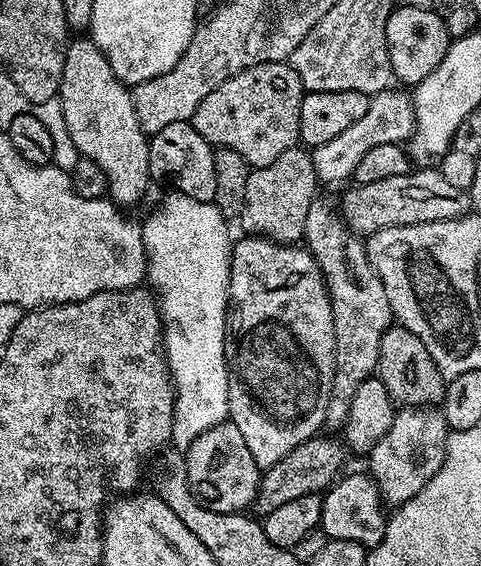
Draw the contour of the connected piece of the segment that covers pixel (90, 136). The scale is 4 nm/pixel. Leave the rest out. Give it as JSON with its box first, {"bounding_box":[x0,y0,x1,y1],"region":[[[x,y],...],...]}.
{"bounding_box":[59,37,151,208],"region":[[[92,37],[72,39],[63,60],[63,80],[59,91],[61,122],[69,142],[80,157],[95,160],[107,176],[108,197],[122,208],[130,208],[151,186],[149,176],[149,138],[135,116],[130,87],[120,82],[99,52]]]}

